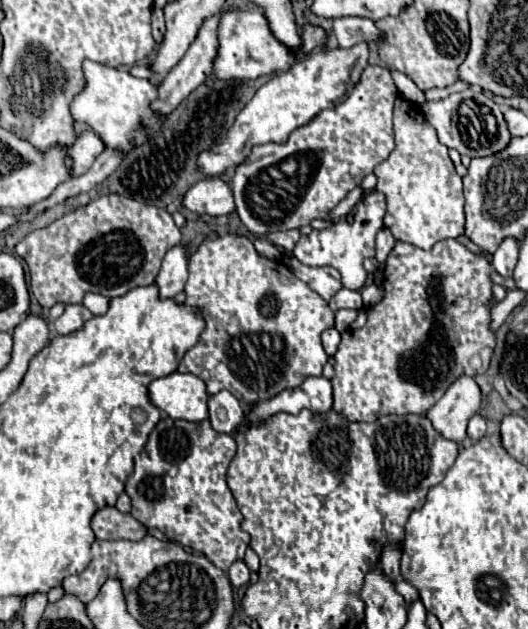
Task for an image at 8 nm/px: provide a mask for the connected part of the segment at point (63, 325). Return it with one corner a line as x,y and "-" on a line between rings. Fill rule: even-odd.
65,305
65,313
59,319
53,321
55,333
65,335
65,333
71,333
71,331
77,331
91,317
93,317
93,313
89,309
85,309
83,305

